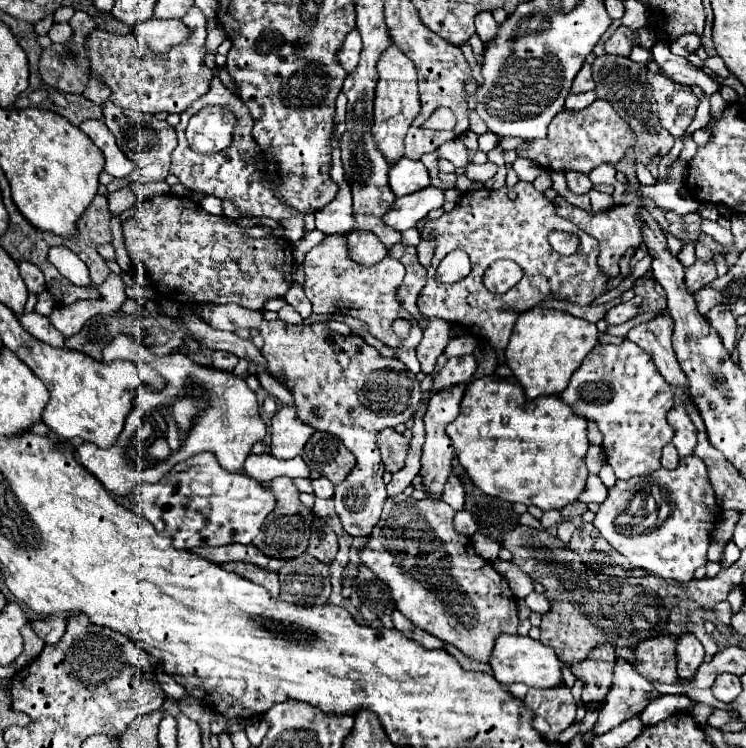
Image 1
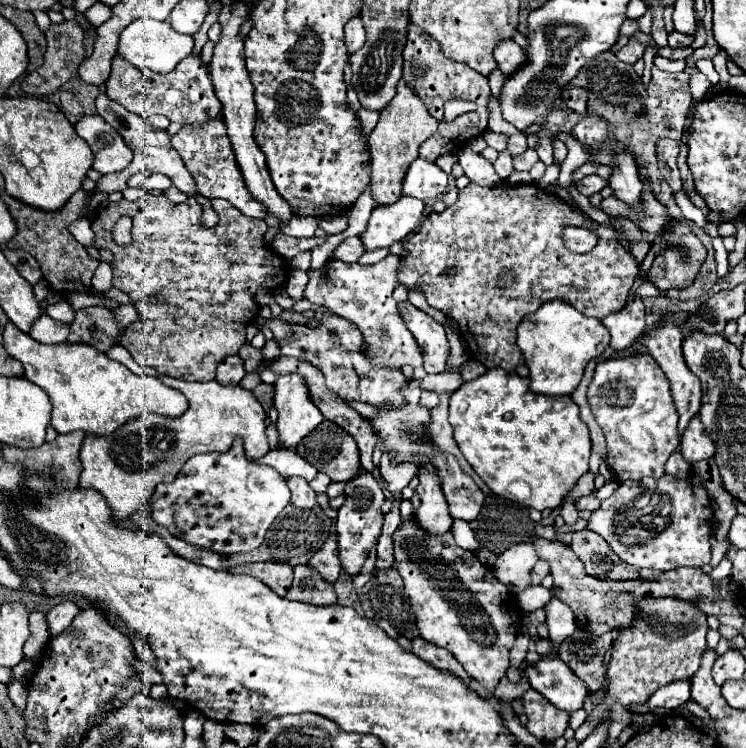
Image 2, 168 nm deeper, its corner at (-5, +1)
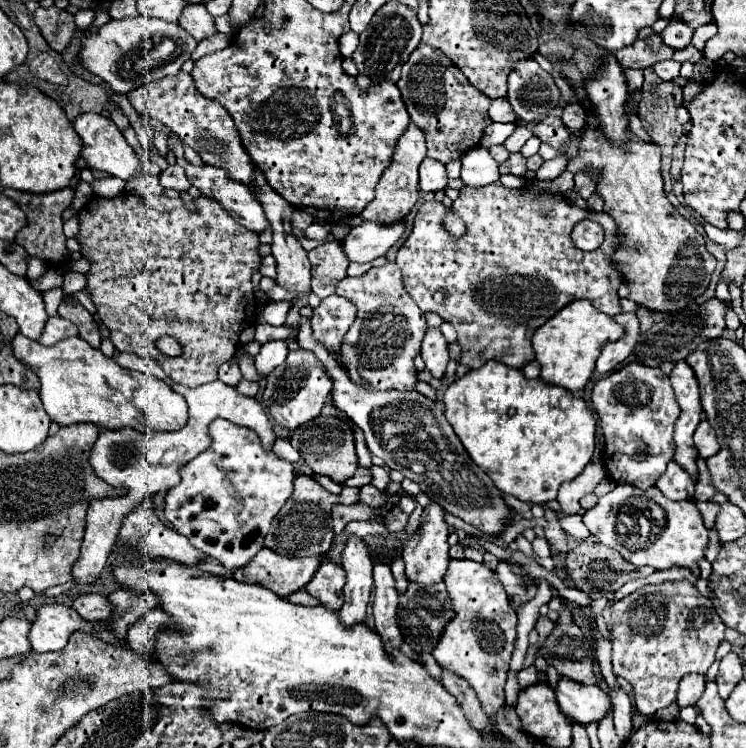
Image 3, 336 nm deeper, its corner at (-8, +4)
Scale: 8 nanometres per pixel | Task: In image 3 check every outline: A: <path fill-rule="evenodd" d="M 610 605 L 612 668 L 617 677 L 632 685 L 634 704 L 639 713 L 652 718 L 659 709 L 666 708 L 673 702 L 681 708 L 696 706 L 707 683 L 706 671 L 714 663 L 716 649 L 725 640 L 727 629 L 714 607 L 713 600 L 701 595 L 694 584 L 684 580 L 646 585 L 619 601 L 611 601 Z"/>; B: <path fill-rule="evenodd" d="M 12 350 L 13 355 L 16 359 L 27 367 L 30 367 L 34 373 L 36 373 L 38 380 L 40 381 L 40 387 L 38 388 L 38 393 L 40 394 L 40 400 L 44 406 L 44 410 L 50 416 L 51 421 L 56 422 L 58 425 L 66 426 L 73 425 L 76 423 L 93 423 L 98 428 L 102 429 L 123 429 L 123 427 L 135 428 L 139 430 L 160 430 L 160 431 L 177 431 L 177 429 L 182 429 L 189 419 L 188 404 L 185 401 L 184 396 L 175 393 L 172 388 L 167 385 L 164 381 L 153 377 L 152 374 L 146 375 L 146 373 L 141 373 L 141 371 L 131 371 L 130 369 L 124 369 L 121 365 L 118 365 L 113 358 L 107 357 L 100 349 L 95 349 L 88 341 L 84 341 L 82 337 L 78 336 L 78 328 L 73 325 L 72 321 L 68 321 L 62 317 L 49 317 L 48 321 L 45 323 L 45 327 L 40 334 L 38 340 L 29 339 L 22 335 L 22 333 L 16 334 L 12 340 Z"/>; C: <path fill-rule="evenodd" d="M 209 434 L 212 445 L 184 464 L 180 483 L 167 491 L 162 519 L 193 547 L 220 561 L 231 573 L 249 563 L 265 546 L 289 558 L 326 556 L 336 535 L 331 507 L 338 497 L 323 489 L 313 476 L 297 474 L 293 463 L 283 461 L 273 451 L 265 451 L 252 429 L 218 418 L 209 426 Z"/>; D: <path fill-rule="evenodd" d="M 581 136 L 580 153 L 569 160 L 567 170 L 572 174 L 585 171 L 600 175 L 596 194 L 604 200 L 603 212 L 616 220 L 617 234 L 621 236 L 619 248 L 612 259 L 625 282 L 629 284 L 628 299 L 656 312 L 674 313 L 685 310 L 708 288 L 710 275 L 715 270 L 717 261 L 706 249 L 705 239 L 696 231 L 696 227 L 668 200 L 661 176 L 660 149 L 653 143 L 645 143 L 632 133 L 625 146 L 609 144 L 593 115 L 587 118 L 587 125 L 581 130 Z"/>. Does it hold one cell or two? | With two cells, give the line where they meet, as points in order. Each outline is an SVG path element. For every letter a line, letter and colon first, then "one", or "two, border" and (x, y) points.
A: two, border (704, 675), (689, 673), (683, 676), (678, 681), (675, 701)
B: two, border (77, 336), (61, 338), (51, 345), (45, 345), (37, 341)
C: two, border (297, 474), (292, 481), (291, 494), (271, 520), (264, 538), (265, 545)
D: one

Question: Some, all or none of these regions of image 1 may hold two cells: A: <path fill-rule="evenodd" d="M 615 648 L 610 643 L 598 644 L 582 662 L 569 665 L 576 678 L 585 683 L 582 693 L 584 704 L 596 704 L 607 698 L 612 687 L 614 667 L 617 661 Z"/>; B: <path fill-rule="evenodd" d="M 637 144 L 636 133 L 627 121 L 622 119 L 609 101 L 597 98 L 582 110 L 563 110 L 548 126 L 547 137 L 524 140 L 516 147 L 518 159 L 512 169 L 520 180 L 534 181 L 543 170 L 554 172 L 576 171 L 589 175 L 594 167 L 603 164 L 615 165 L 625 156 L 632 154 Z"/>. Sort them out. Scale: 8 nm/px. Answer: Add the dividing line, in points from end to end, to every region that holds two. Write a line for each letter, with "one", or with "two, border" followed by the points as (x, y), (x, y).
A: one
B: two, border (518, 158), (527, 158), (543, 169)

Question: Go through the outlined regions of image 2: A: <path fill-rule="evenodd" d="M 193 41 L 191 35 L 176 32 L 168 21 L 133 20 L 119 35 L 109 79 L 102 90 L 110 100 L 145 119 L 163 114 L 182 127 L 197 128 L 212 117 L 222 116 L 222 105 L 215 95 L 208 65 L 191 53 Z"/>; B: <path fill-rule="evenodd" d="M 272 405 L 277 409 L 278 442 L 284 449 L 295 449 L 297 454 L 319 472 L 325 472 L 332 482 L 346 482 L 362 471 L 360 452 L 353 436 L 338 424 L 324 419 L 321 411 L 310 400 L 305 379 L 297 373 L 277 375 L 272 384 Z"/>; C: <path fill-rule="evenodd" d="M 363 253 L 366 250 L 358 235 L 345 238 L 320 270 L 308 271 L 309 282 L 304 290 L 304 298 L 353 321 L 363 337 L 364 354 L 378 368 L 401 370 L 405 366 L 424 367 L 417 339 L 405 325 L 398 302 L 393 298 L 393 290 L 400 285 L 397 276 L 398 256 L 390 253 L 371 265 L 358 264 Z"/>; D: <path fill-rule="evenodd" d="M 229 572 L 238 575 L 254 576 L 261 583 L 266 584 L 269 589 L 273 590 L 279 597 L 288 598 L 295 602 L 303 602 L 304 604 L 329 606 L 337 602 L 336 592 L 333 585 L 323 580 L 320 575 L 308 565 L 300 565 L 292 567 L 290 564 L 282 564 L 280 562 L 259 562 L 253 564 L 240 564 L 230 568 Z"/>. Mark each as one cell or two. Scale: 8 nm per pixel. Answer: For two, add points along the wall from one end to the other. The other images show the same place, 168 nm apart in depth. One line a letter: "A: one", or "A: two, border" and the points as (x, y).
A: two, border (191, 53), (171, 71), (164, 73), (151, 71), (145, 67), (139, 69), (116, 55)
B: two, border (323, 418), (308, 434), (295, 448)
C: two, border (330, 259), (334, 258), (347, 263), (357, 262)
D: two, border (293, 567), (293, 579), (284, 597)

